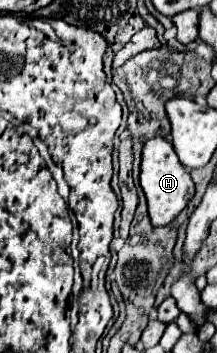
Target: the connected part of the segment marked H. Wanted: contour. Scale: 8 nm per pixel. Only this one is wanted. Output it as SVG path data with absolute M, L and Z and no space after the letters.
M152 137L142 147L142 163L140 163L140 187L148 201L148 215L152 217L152 225L162 227L168 225L194 197L194 181L184 165L178 161L178 155L170 141L164 137Z

